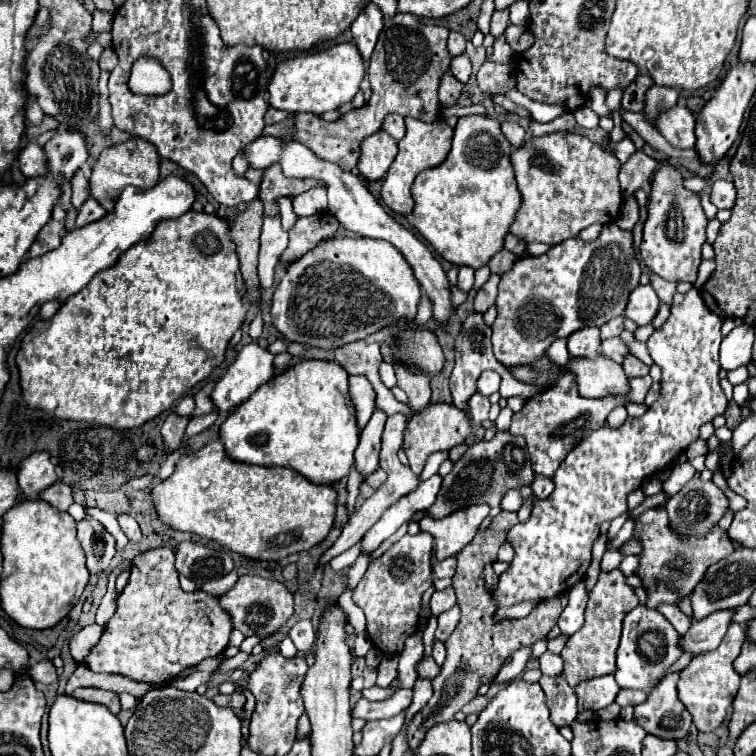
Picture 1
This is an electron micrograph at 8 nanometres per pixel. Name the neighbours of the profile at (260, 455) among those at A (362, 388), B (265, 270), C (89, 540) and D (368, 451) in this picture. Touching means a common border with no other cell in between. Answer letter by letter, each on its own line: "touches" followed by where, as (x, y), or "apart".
A: touches (353, 403)
B: apart
C: apart
D: touches (356, 447)

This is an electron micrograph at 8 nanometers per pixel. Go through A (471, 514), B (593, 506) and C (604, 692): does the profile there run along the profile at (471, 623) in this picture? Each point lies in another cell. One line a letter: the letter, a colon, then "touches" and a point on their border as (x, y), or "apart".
A: touches (466, 545)
B: touches (493, 599)
C: apart

